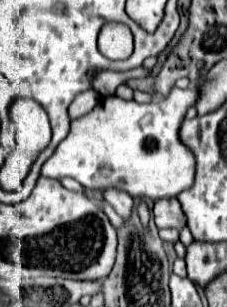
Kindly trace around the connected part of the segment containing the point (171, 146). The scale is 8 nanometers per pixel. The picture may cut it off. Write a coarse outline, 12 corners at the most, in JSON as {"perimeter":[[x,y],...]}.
{"perimeter":[[199,86],[101,98],[43,164],[133,198],[179,196],[195,154],[179,130]]}

